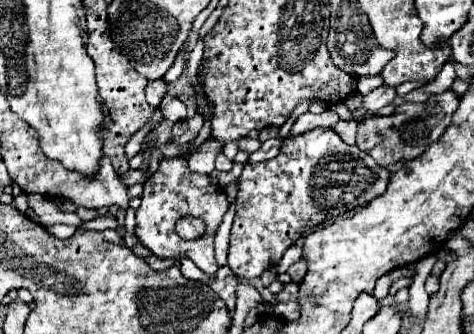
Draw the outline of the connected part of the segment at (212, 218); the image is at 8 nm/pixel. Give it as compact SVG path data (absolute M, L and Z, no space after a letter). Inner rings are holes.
M183 157L173 159L161 159L159 171L149 177L145 183L145 191L141 197L141 207L135 211L135 235L137 239L157 257L163 259L181 259L189 257L201 271L207 275L217 273L215 253L213 253L213 237L223 221L223 215L227 213L227 197L221 187L213 185L209 181L209 175L199 175L189 171L189 165ZM181 217L201 217L207 223L207 233L201 239L185 241L175 233L175 223Z

